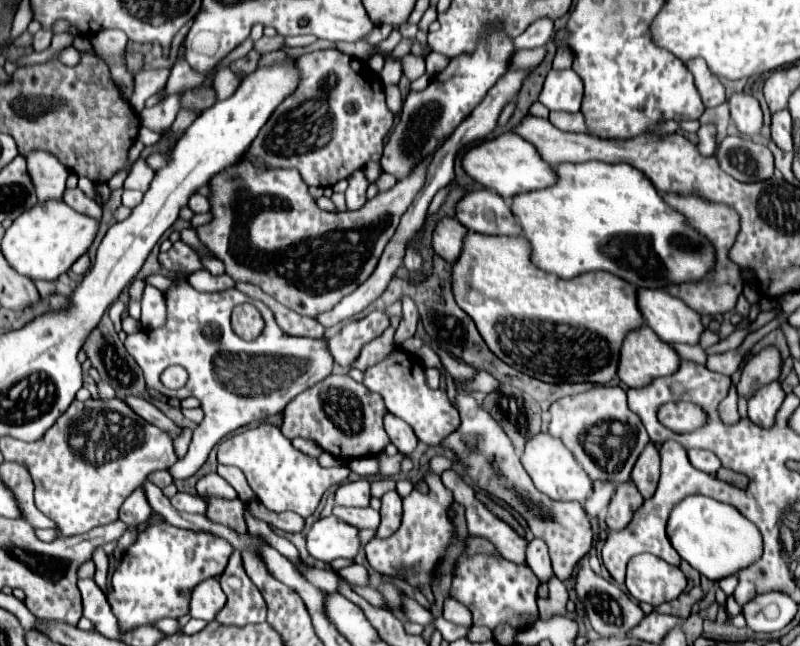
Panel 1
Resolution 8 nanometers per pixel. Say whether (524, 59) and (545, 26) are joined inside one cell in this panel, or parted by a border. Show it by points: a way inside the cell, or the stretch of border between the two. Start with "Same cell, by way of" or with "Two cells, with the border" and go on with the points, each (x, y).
Two cells, with the border (517, 51), (523, 49), (539, 48), (546, 45)

